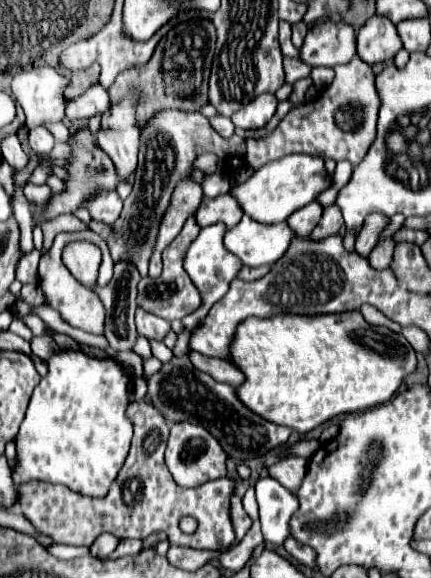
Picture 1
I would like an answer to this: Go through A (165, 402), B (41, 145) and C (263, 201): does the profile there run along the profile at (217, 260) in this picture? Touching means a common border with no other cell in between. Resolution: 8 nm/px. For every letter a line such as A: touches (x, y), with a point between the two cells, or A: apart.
A: touches (181, 354)
B: apart
C: apart

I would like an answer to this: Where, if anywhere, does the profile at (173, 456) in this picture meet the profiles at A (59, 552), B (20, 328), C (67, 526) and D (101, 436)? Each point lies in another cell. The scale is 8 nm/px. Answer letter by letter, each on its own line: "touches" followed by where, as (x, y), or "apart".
A: apart
B: apart
C: touches (170, 471)
D: apart

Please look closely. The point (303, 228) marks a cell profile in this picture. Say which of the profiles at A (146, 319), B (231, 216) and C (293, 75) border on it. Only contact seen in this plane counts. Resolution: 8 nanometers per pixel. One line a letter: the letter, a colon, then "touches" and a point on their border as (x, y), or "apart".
A: apart
B: apart
C: apart

